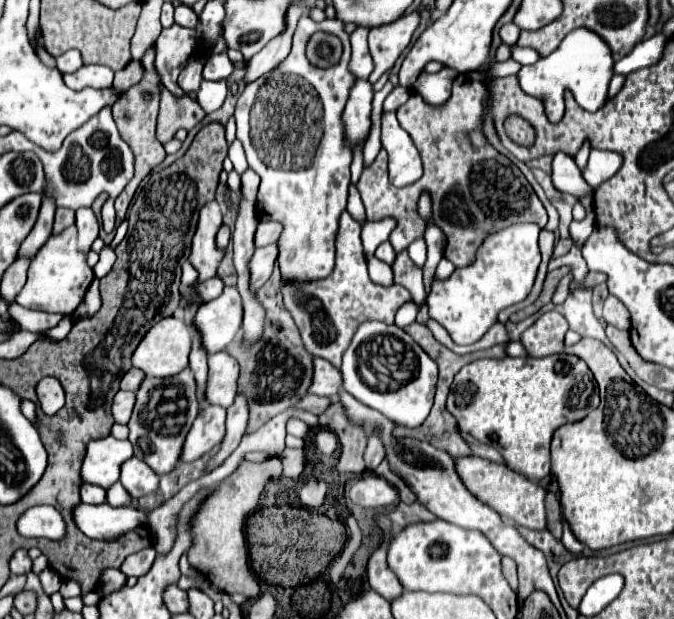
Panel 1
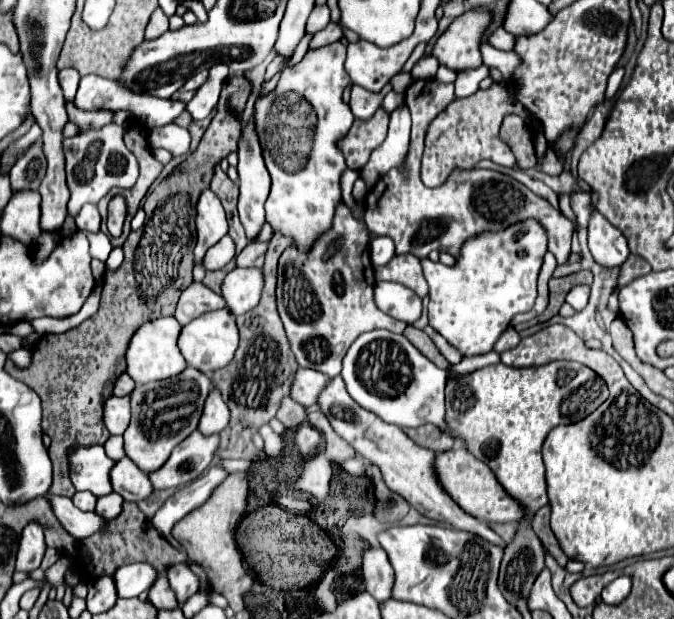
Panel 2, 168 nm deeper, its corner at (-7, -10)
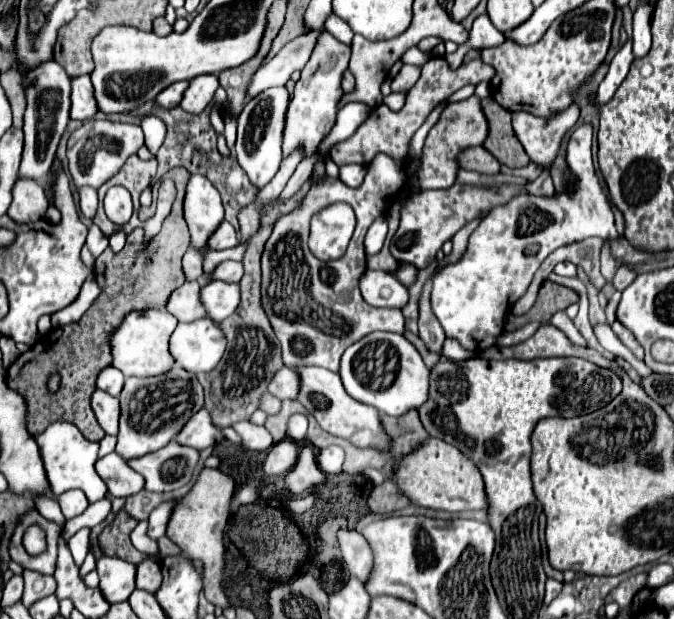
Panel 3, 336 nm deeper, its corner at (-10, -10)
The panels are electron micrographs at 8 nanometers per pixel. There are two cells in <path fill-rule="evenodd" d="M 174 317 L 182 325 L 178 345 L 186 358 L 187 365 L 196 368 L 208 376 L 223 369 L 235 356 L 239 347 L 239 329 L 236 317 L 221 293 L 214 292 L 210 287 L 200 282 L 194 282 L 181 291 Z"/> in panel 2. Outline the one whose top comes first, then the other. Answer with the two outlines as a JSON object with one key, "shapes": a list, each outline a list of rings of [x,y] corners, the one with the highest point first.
{"shapes":[[[[194,282],[181,291],[174,317],[179,324],[186,325],[202,314],[226,307],[221,293],[214,292],[200,282]]],[[[224,307],[220,310],[202,314],[199,318],[195,318],[195,321],[182,325],[178,345],[188,366],[196,368],[205,375],[213,376],[216,371],[223,369],[233,360],[239,347],[239,341],[236,317],[234,317],[229,307]]]]}

